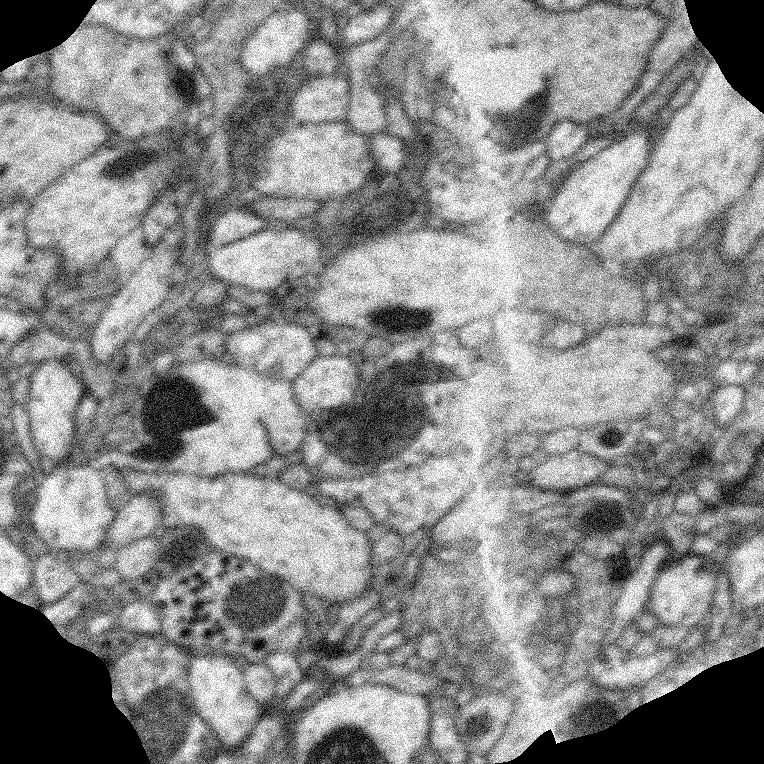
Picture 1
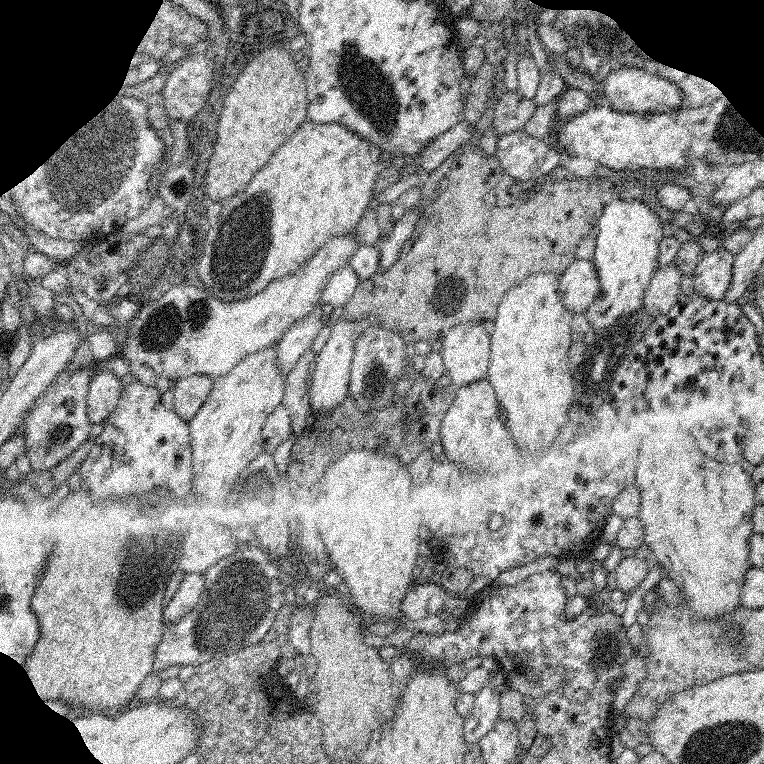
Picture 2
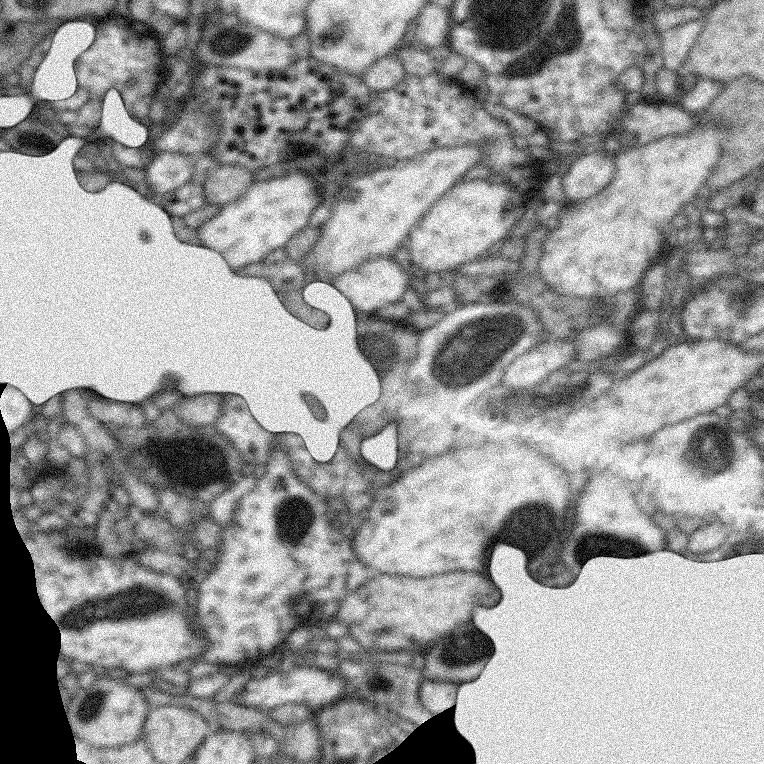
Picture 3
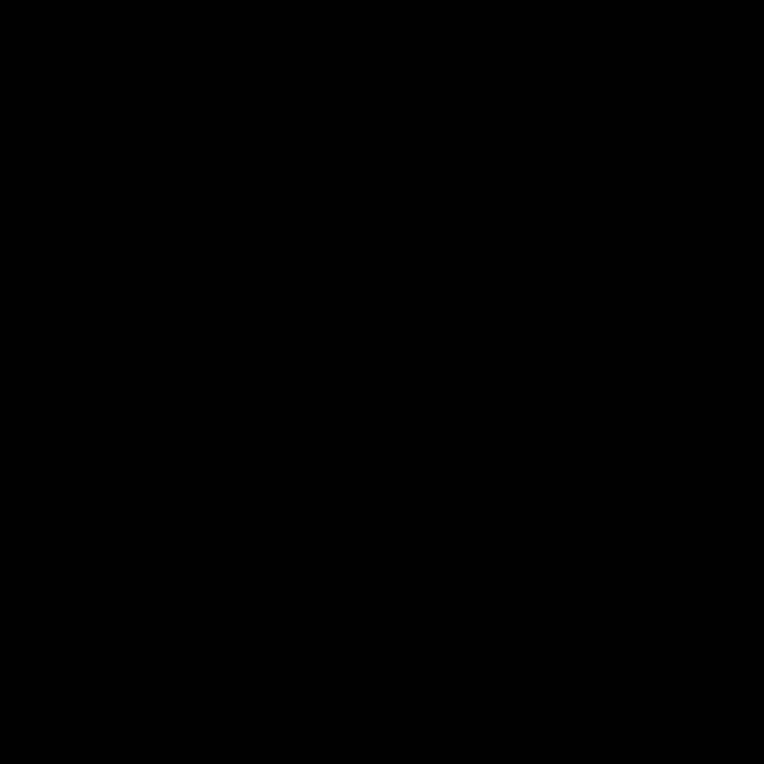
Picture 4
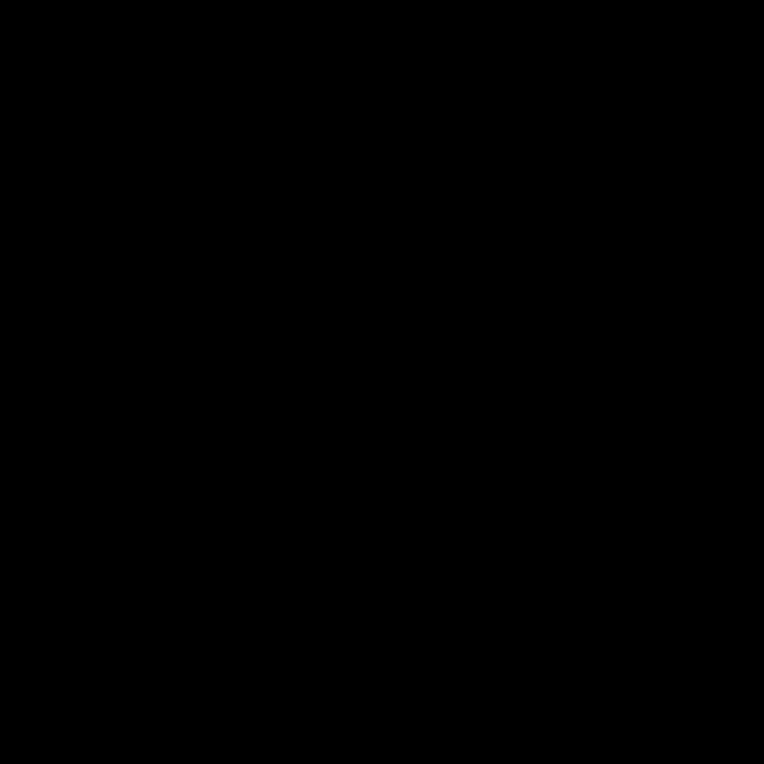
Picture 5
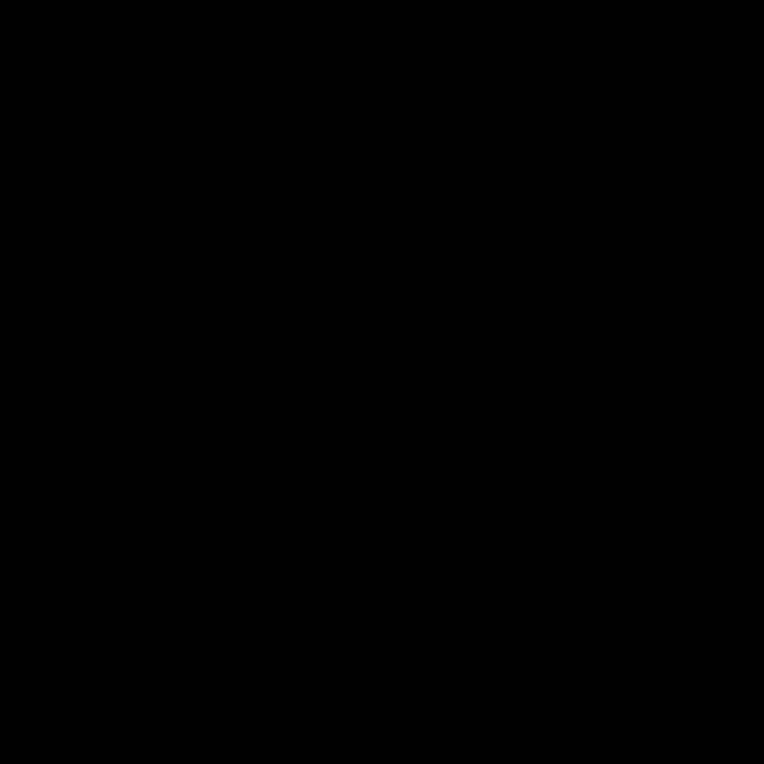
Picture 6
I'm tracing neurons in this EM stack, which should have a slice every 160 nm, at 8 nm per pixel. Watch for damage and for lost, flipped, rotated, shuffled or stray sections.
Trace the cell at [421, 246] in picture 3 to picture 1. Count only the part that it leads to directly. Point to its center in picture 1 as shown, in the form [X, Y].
[324, 389]

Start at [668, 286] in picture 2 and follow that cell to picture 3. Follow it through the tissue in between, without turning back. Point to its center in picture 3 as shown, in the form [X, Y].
[228, 183]

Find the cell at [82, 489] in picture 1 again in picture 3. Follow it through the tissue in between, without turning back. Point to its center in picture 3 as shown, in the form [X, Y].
[247, 229]

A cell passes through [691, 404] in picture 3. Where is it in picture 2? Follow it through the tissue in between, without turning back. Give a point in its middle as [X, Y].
[225, 414]

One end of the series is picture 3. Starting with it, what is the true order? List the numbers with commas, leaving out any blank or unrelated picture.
3, 2, 1

